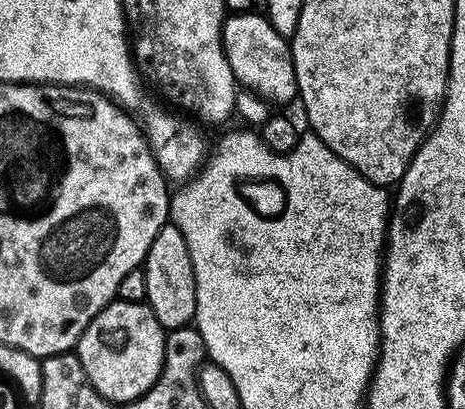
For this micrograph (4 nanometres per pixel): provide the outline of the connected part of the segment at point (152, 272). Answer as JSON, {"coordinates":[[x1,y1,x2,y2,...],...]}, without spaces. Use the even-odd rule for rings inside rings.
{"coordinates":[[167,224,156,232,156,240,152,240,152,248,148,248,146,253,144,269,148,280,146,302,158,323,167,331,191,325,196,312,196,280,180,228]]}

